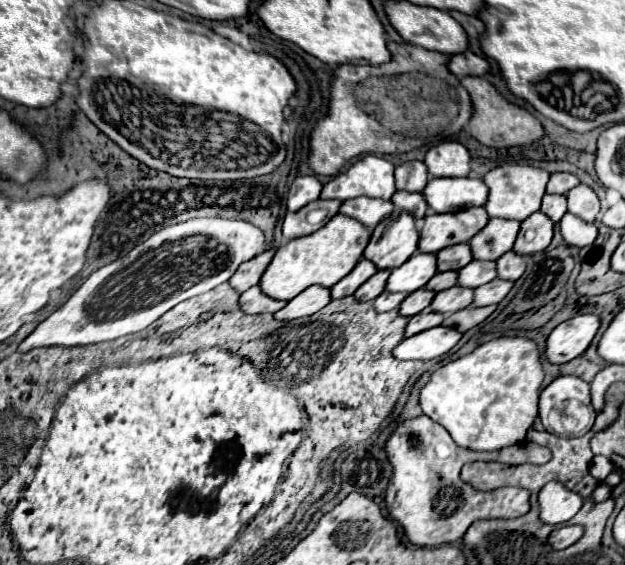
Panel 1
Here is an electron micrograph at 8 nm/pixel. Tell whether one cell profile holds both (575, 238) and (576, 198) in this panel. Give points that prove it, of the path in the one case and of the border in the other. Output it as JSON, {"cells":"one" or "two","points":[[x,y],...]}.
{"cells":"two","points":[[568,213],[576,215],[576,218],[579,218],[584,222],[595,223]]}

